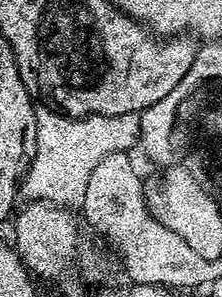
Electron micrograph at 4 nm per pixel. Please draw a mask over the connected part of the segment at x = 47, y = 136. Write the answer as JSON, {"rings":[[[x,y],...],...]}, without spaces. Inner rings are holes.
{"rings":[[[39,107],[35,110],[35,118],[37,135],[33,156],[26,166],[18,192],[18,196],[27,203],[50,203],[60,207],[82,206],[89,177],[96,170],[97,163],[107,155],[128,152],[140,144],[141,123],[134,113],[120,117],[93,115],[73,118],[51,107]]]}

